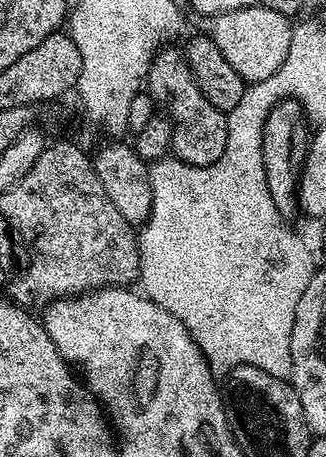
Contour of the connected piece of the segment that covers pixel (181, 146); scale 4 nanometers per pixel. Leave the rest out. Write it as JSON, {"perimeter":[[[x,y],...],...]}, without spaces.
{"perimeter":[[[166,44],[154,55],[150,71],[146,77],[148,93],[159,107],[167,110],[166,114],[174,124],[169,149],[173,157],[193,166],[210,166],[220,156],[224,156],[224,148],[228,144],[228,127],[226,114],[216,108],[204,96],[194,78],[192,68],[186,62],[186,55],[174,44]]]}

